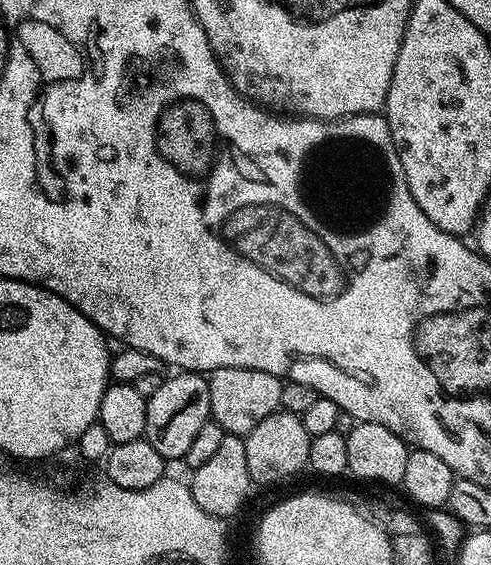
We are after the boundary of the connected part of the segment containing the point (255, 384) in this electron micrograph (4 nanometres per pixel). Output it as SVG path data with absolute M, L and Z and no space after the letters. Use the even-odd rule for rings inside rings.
M223 367L211 372L207 381L210 389L211 422L222 425L222 429L229 435L246 437L252 432L254 425L258 425L258 421L266 421L266 417L281 410L284 383L276 375L262 369Z

